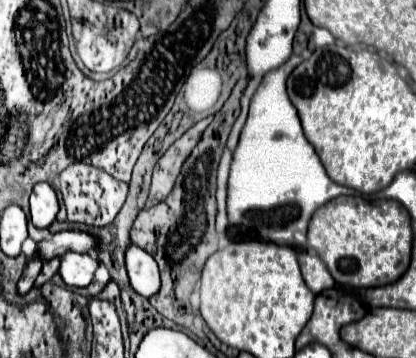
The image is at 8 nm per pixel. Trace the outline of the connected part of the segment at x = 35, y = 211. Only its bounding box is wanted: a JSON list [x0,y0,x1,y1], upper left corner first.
[30,182,58,228]

